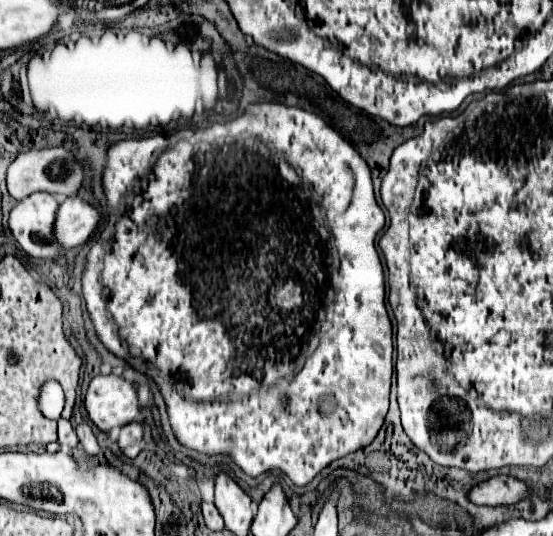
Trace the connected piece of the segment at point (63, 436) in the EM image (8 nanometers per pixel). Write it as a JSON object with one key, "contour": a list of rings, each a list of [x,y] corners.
{"contour":[[[58,419],[58,443],[62,449],[74,449],[78,445],[78,437],[68,419]]]}

